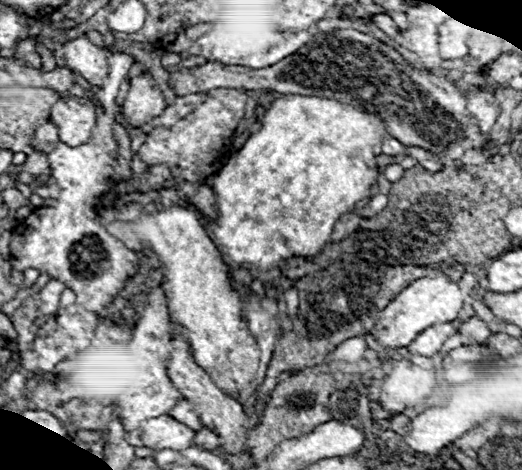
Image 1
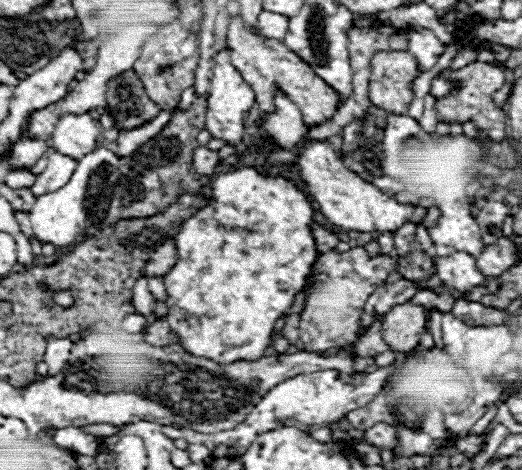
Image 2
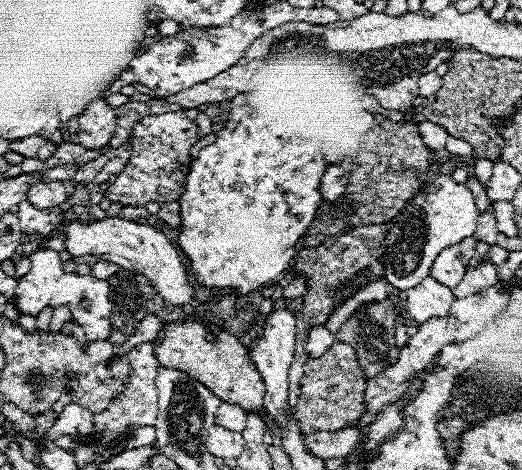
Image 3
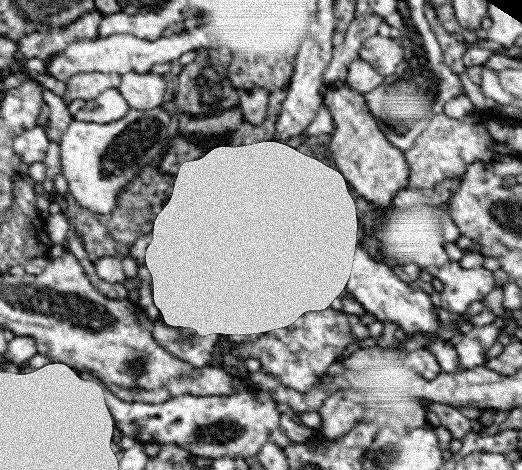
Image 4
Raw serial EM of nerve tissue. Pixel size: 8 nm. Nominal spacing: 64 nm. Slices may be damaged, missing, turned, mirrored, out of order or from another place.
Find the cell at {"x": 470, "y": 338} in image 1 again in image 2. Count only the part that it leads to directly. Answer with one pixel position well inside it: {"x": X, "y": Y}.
{"x": 21, "y": 199}

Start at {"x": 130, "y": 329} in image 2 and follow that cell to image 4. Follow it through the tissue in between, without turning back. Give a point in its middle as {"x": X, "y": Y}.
{"x": 111, "y": 269}

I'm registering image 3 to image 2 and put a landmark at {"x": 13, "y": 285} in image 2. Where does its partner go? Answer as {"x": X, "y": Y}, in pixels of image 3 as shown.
{"x": 489, "y": 144}

